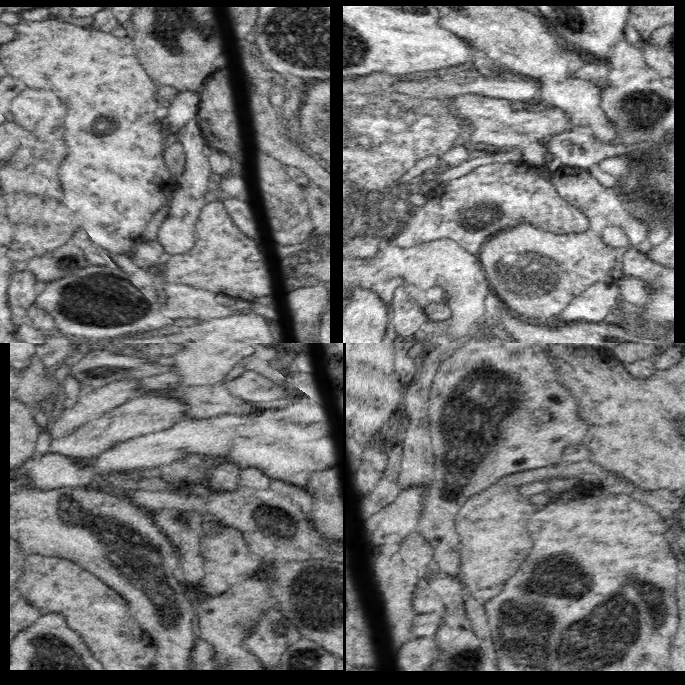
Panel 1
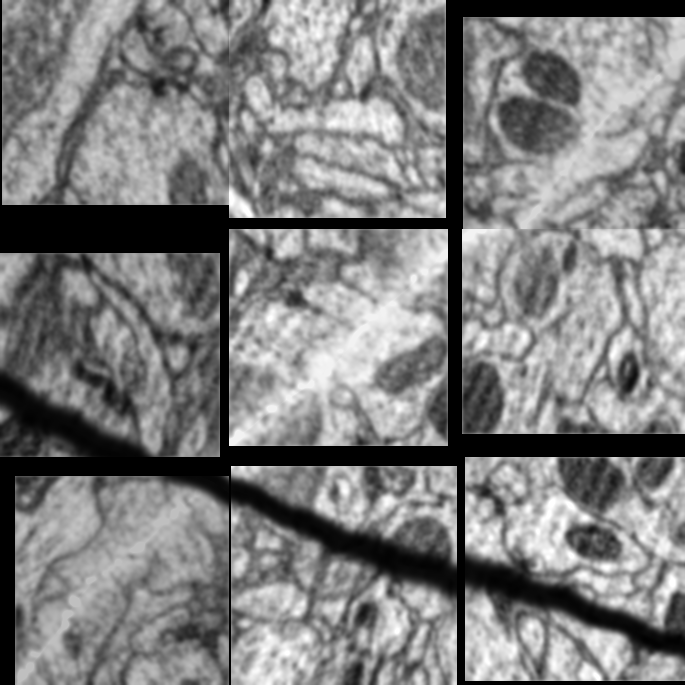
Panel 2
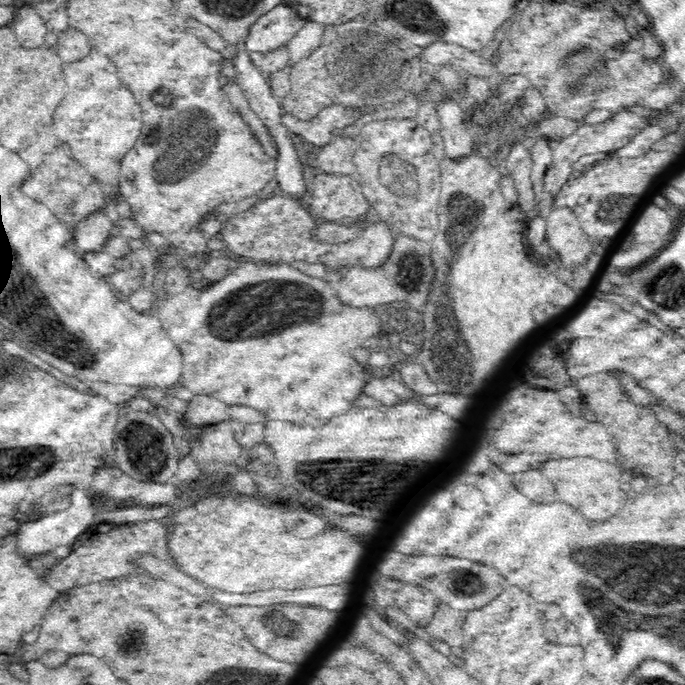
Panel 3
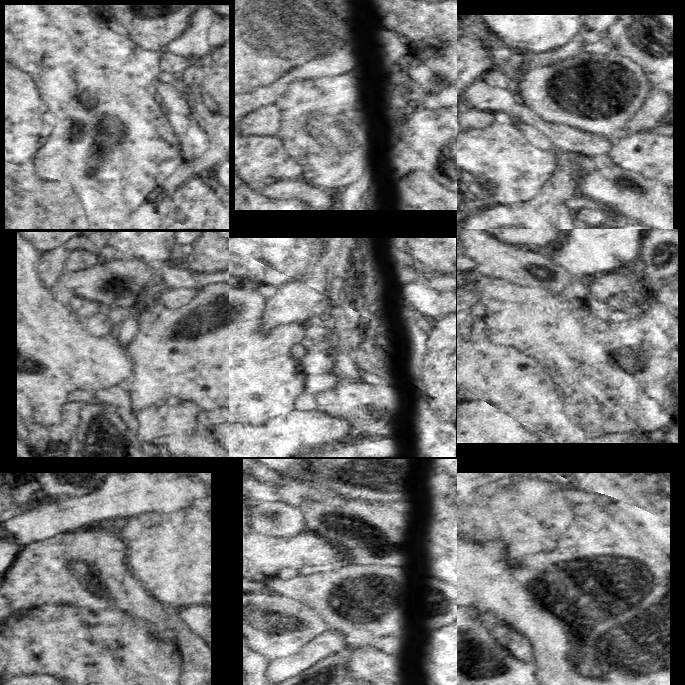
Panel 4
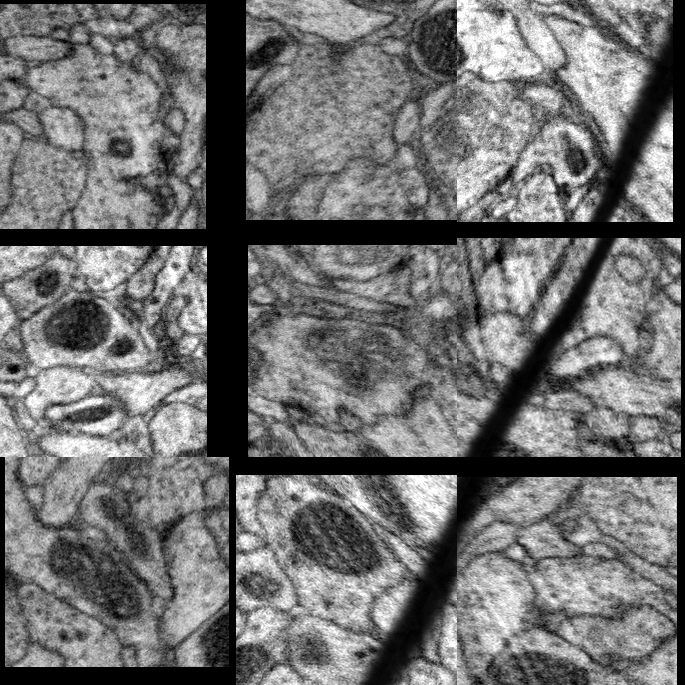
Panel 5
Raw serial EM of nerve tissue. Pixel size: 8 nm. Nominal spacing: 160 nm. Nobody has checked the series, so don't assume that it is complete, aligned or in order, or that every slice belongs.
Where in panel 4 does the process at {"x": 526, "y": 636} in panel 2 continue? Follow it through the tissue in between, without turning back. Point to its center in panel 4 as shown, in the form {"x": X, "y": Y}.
{"x": 225, "y": 350}

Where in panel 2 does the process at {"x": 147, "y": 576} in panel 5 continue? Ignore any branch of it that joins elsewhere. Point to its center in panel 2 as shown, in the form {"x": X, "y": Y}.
{"x": 482, "y": 642}

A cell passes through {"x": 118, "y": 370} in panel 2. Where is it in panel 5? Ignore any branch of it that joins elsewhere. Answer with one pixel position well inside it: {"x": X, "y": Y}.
{"x": 528, "y": 257}

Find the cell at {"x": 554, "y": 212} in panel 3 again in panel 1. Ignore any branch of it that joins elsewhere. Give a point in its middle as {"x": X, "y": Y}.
{"x": 437, "y": 263}

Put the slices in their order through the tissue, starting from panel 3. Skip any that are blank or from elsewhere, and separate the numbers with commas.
3, 4, 1, 5, 2

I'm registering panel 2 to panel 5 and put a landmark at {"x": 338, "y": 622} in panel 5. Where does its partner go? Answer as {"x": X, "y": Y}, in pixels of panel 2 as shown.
{"x": 542, "y": 389}

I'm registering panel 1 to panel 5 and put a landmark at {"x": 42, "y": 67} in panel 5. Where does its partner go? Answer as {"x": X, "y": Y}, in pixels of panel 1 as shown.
{"x": 24, "y": 53}

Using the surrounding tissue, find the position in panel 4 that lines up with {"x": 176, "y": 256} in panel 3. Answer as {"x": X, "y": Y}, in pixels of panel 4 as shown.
{"x": 142, "y": 266}

